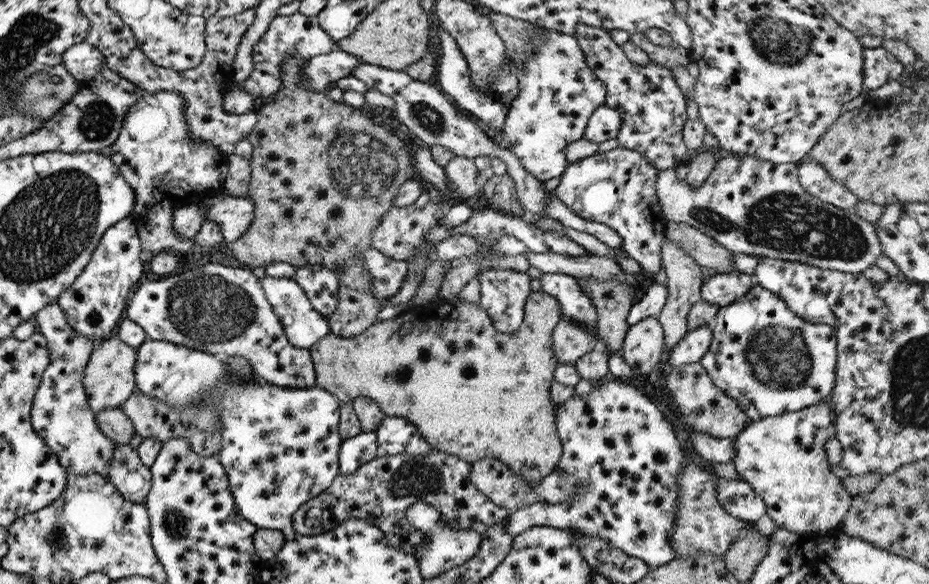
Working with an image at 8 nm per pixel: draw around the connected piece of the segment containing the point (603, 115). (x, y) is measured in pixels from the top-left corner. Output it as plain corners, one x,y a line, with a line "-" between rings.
604,104
599,106
588,119
583,138
596,145
609,139
616,139
620,125
619,112

